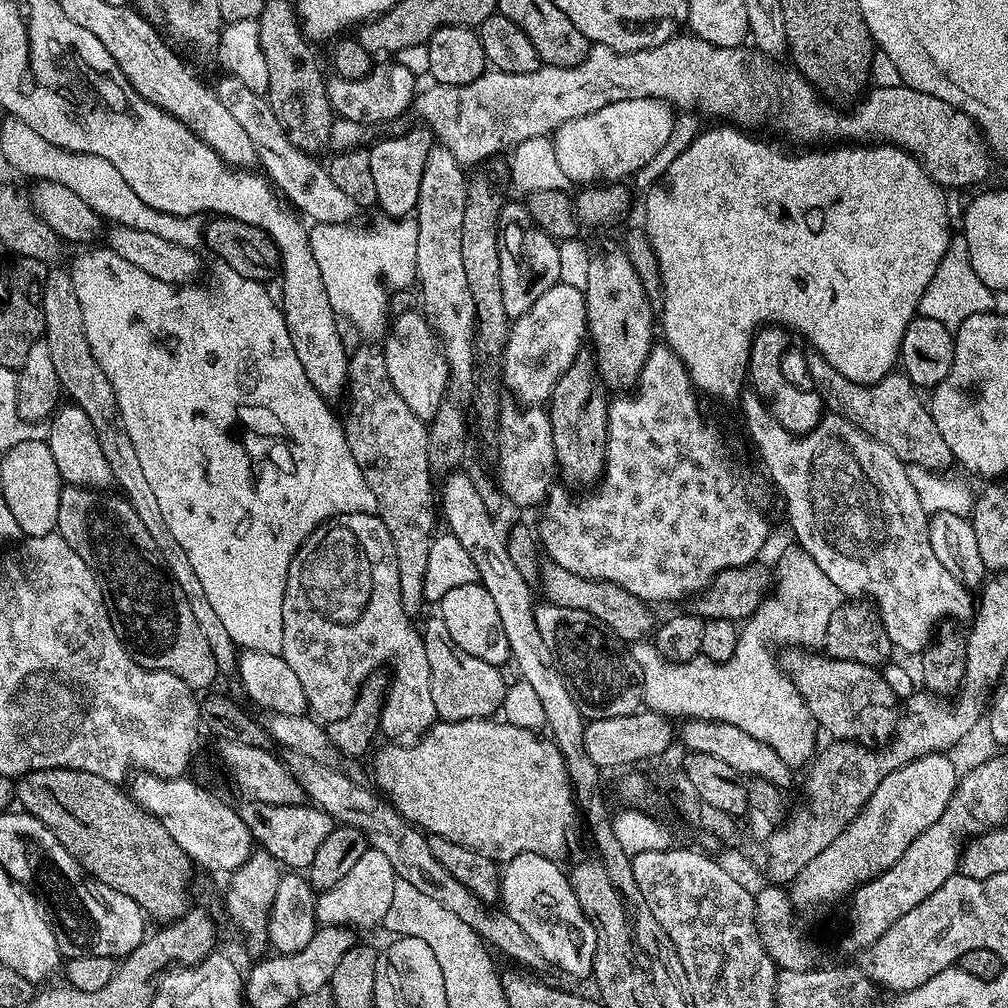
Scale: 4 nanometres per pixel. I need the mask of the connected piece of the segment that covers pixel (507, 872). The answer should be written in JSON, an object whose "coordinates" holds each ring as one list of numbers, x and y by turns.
{"coordinates":[[529,852,516,855,503,867,500,900,505,912,522,927,549,965,554,964,572,976,587,979,592,973,597,934,578,904,569,875,558,865,557,861,544,855]]}

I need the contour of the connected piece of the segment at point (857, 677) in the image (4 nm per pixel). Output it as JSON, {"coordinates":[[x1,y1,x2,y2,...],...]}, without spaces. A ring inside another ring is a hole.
{"coordinates":[[790,648,780,661,781,667,792,677,796,689,807,704,817,725,832,736,834,740,850,740,857,743,872,744,874,740,885,741,891,737,895,728,895,710,898,697,891,686,885,682,883,675,873,666,864,665,847,659,836,659,827,654,818,655,800,648]]}

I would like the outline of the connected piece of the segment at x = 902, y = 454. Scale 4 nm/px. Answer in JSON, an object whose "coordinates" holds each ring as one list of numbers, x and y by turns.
{"coordinates":[[811,354,804,360,808,367,808,376,813,380,815,391,821,393,826,401,829,413,845,416,851,424,862,429,866,435,873,437,879,444,884,444,904,465,916,464,920,468,928,468,939,473,940,468,953,467,954,461,950,446,946,446,946,438,938,434,938,426,934,422,931,411,919,400,918,389,907,376,889,374,883,376,877,384,859,384,850,382,826,358,819,354]]}

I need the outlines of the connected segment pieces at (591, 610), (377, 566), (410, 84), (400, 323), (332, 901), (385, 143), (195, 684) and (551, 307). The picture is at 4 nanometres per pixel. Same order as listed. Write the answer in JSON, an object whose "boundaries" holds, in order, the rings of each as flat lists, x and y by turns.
{"boundaries":[[[553,562,541,563,539,583,544,584,543,599,547,603,574,610,586,610,586,614,594,614,594,618,598,618,606,627,611,628,612,633,622,642,643,640,653,631,652,612,648,609,651,607,616,584,605,584,602,580,579,576]],[[351,512,341,516,333,516,326,524,321,524,314,535,296,551,296,557,290,562,290,570,286,578,286,594,282,602,282,650,280,655,298,674,298,682,302,682,302,690,306,690,306,698,311,715,325,725,346,718,350,714,350,706,354,706,354,698,358,698,358,690,364,685,364,679,371,672,383,669,384,663,392,656,392,672,390,671,390,683,384,698,384,709,380,715,380,732,386,739,392,740,393,745,407,746,417,738,424,735,433,724,437,723,438,717,434,710,434,697,430,694,430,662,426,662,426,646,424,637,419,631,412,629,413,621,402,610,402,594,398,590,398,566,394,546,390,538,390,530,381,522,379,515,370,512]],[[389,62,385,68,380,66,373,67,369,76,361,80,341,80,332,78,327,81,328,85,328,101,332,104,332,111,341,120,349,120,350,122,358,122,365,126,371,124,384,124,387,120,396,120,404,111,413,107,414,101,418,95,418,77,410,74,410,70,406,70,406,66]],[[408,310,397,318,395,315,382,344,382,355,390,382,411,413,425,422,435,418,438,408,445,401,444,394,450,377,443,349,423,313]],[[369,846,366,854,362,854,362,858,358,858,350,870,350,874,346,874,346,878,342,878,342,882,338,882,338,886,327,888,325,892,319,893,316,897,316,918,321,925,325,924,343,924,345,926,357,926,368,928,371,924,379,925,384,919,386,910,390,910,390,901,394,899,394,882,398,879,394,866,390,866,390,858,386,858,386,854,382,854,382,850]],[[426,126,412,128,401,136,380,140,368,148,370,170,374,174,374,186,378,190,376,204,388,218,404,218,415,213,418,190,422,190,422,170,426,170,426,158,434,147,434,137]],[[65,487,61,494,61,504,58,506,55,531,70,546,70,550,74,550,78,554,78,558,82,558,82,562,86,562,86,566,90,566,93,572,102,574,102,587,106,593,107,603,110,605,112,623,115,624,116,630,120,634,120,639,124,641,124,646,134,658,134,662,138,662,138,666,149,668,155,672,174,674,178,678,182,678,182,682,186,682,186,686,193,690,210,687,215,682,216,676,218,677,216,659,214,654,210,654,210,642,206,642,206,638,202,635,202,626,198,626,198,622,194,618,194,610,190,610,190,602,186,598,182,586,178,586,178,582,172,577,172,573,169,572,167,564,164,563,158,546,154,546,154,538,150,538,150,530,146,530,146,526,142,526,142,518,138,518,138,514,134,514,134,510,128,505,127,499,120,494,117,494,117,496,108,495,112,494,105,494,103,491,91,488]],[[567,282,550,286,526,314,515,317,505,344,503,381,508,382,526,403,540,406,551,400,552,391,562,374,585,347,588,330,583,291]]]}

